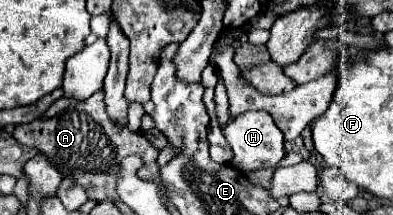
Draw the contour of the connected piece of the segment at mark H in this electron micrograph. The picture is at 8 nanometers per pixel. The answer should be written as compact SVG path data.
M252 111L252 113L242 113L240 117L234 117L224 127L224 137L228 139L230 149L234 153L230 165L240 173L248 173L248 171L254 171L254 169L266 169L266 167L276 169L278 163L286 155L286 151L284 151L284 135L276 127L274 119L268 117L268 113Z

